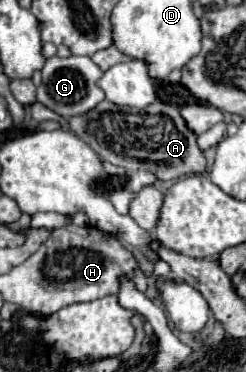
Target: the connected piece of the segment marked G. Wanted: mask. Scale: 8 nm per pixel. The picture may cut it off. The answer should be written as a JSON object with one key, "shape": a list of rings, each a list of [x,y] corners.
{"shape":[[[54,55],[54,57],[46,59],[46,63],[42,67],[42,83],[36,91],[36,101],[46,105],[48,109],[52,109],[54,113],[58,113],[62,117],[88,113],[104,99],[104,93],[98,87],[100,77],[102,77],[102,69],[98,69],[98,65],[90,57],[70,55],[70,57],[62,59],[62,57]]]}

